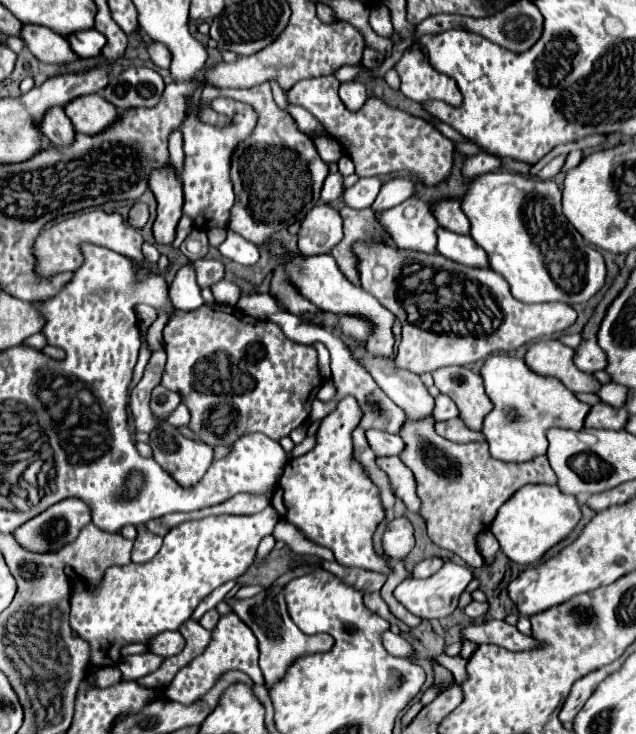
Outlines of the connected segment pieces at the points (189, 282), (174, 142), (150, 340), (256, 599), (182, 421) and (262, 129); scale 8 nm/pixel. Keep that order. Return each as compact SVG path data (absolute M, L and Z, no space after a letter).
M185 266L175 274L169 288L169 296L177 310L197 310L199 306L203 306L201 286L197 284L191 266Z
M175 128L175 132L171 132L169 136L169 156L171 156L171 162L175 162L177 172L181 172L183 148L181 148L181 130L179 128Z
M158 311L157 319L148 328L146 342L151 352L163 349L163 328L168 321L168 316Z
M281 586L269 588L269 590L253 596L253 598L247 598L247 600L229 598L227 604L253 630L253 634L255 634L255 638L259 642L259 652L261 652L259 666L263 670L267 690L271 690L287 674L287 668L293 664L293 660L297 660L301 656L307 656L307 654L327 652L333 646L331 636L327 636L327 634L307 636L293 624L293 620L287 614L287 606L285 606L285 600L283 600Z
M187 406L175 408L175 412L171 412L171 416L169 416L169 424L185 426L187 422L189 422L189 410L187 410Z
M211 84L203 86L203 100L213 98L233 98L249 102L259 112L259 122L251 136L237 146L231 158L231 180L235 186L235 218L229 226L235 234L263 246L281 228L289 228L293 222L301 222L305 214L319 202L323 180L329 174L329 166L315 152L315 142L311 136L297 128L297 122L281 110L271 94L269 84L259 84L253 88L215 88Z

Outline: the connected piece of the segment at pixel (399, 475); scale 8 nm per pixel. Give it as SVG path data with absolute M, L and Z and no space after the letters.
M397 456L377 458L377 464L389 474L391 484L395 488L395 494L405 502L407 510L413 514L419 514L421 500L415 492L415 476L411 476L411 470Z

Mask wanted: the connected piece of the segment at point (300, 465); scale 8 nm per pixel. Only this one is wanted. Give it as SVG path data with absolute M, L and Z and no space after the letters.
M347 396L347 398L339 400L335 410L329 412L319 424L315 448L309 450L307 454L303 454L299 458L291 458L287 462L285 472L279 480L279 490L275 490L271 504L273 504L275 512L279 514L279 518L293 524L307 540L311 540L319 546L327 546L335 554L335 560L341 566L349 566L349 568L353 566L353 568L383 572L387 576L387 574L391 574L389 558L379 556L375 552L375 546L373 546L373 534L375 534L377 526L385 520L381 494L379 494L377 484L369 478L363 464L353 458L351 432L355 430L359 420L361 420L361 408L359 408L357 400L353 396Z

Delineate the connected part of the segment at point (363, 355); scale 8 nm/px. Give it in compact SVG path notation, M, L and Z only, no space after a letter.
M341 338L353 354L361 360L361 364L369 370L373 380L379 384L379 388L399 406L405 410L409 420L425 420L433 416L435 398L427 392L423 382L417 374L411 374L407 370L395 368L393 358L373 358L365 352L365 346L357 346L349 338Z

